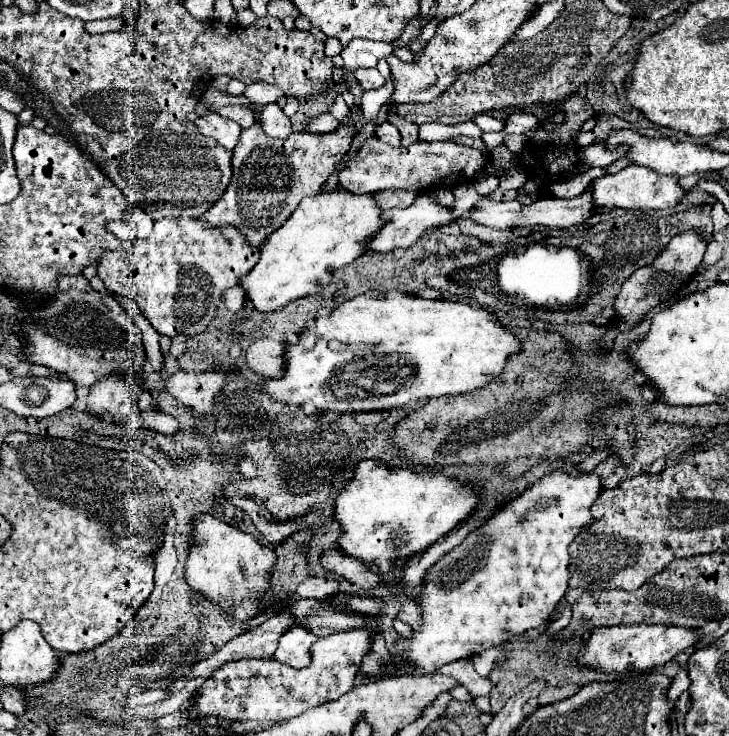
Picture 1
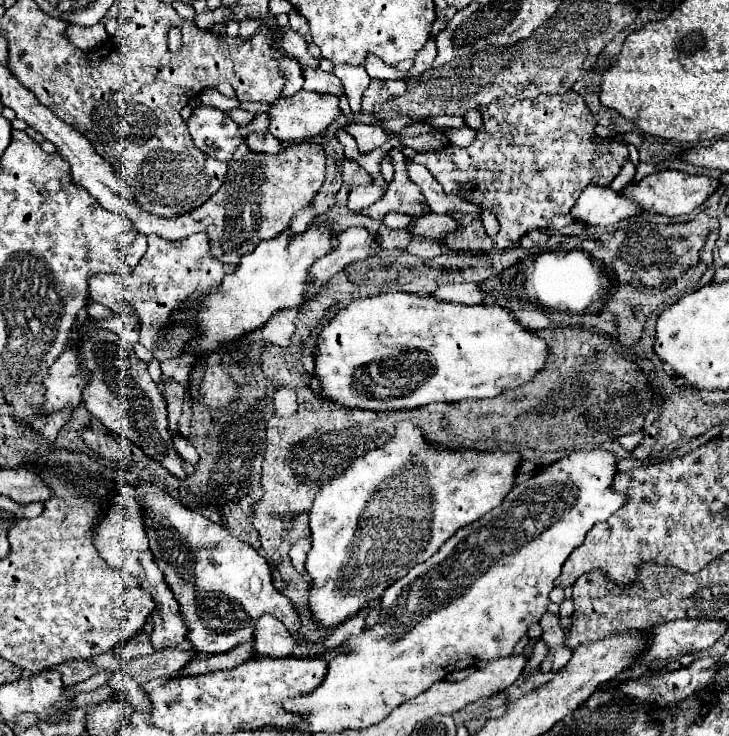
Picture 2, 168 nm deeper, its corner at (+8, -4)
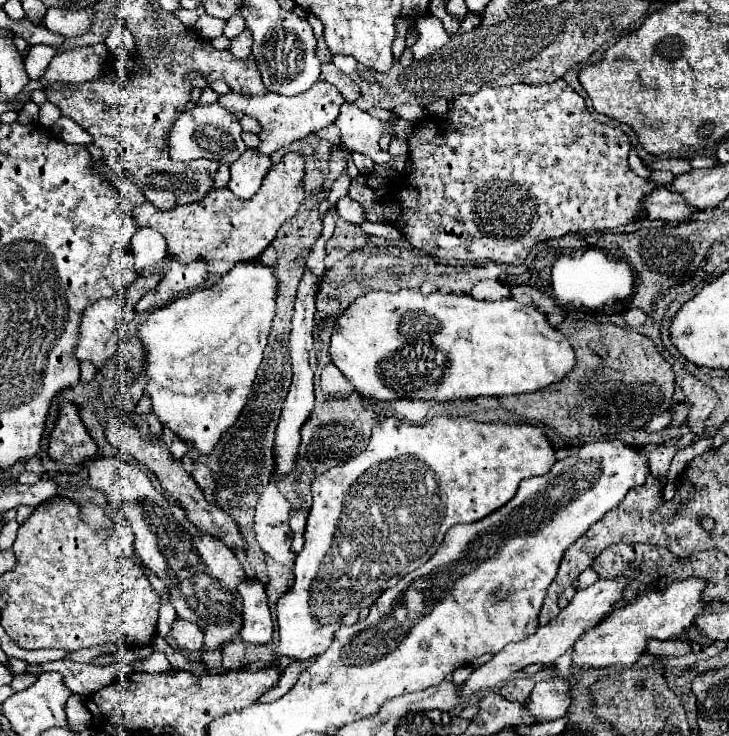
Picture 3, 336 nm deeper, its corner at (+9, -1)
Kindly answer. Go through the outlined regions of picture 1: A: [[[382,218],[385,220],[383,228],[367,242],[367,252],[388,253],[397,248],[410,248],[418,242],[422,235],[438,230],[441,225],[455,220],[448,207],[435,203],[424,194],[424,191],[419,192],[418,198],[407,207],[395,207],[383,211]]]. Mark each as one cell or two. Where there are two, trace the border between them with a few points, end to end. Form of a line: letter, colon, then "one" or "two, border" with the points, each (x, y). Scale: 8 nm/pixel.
A: one

